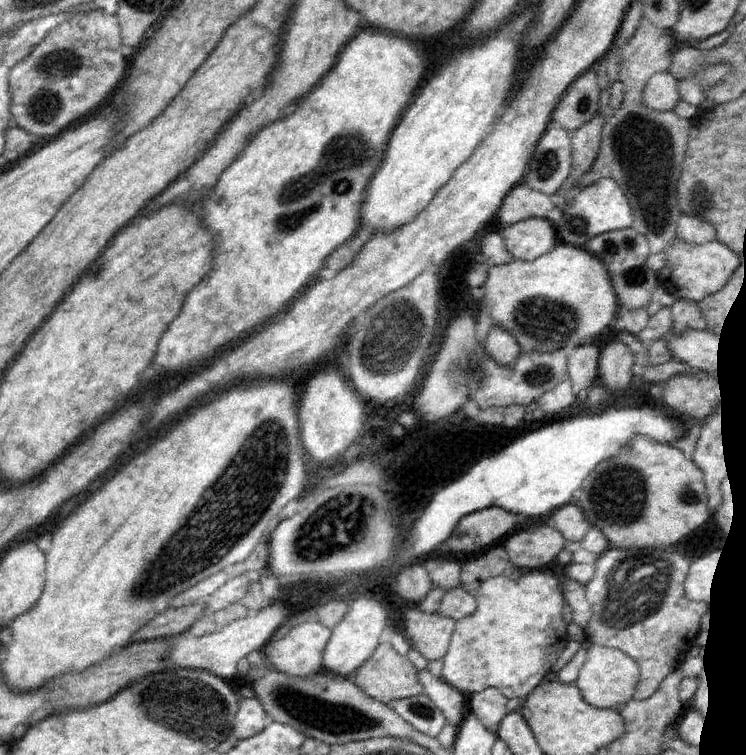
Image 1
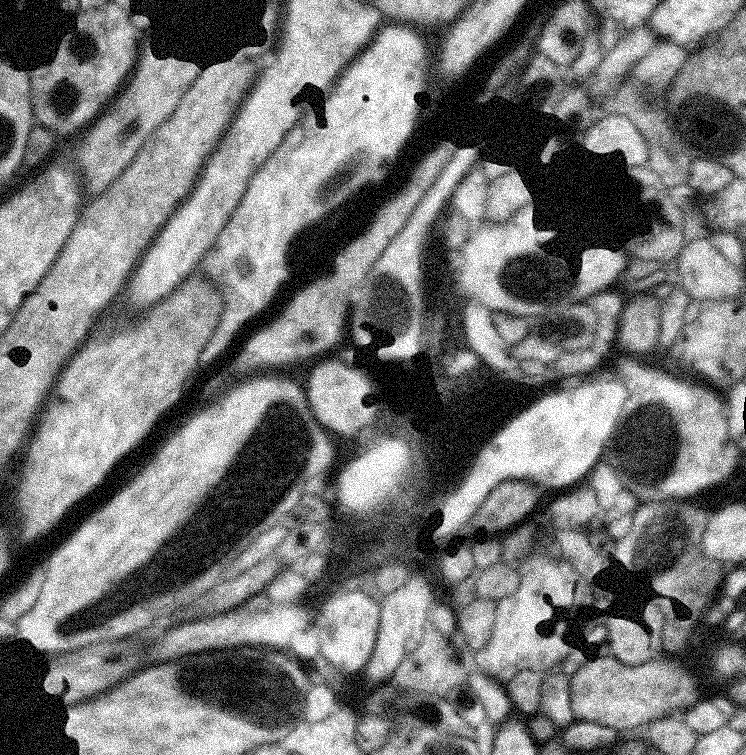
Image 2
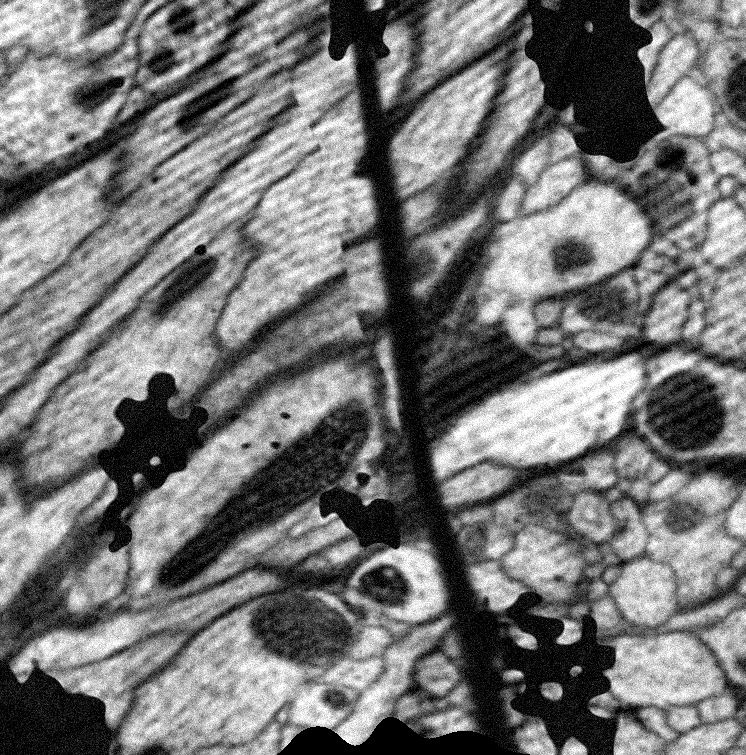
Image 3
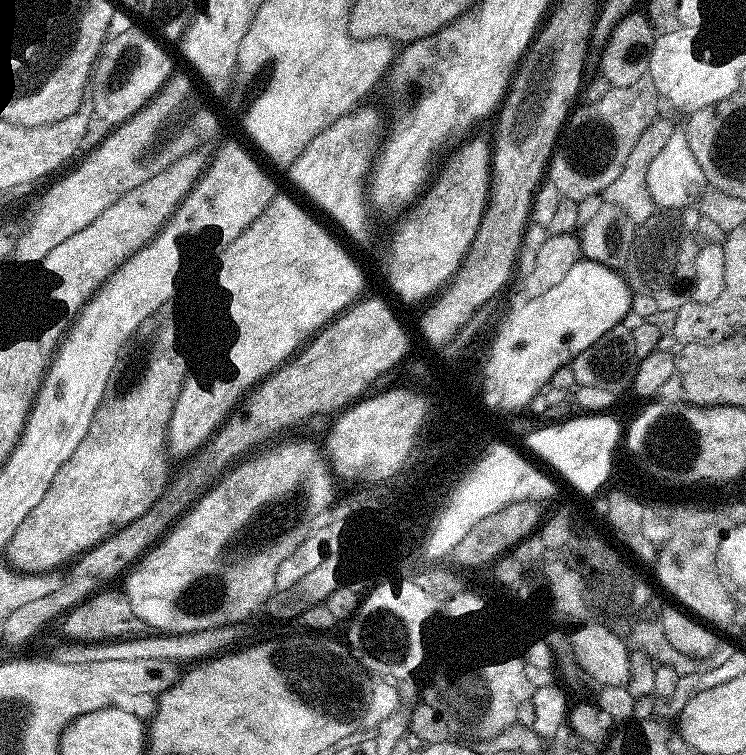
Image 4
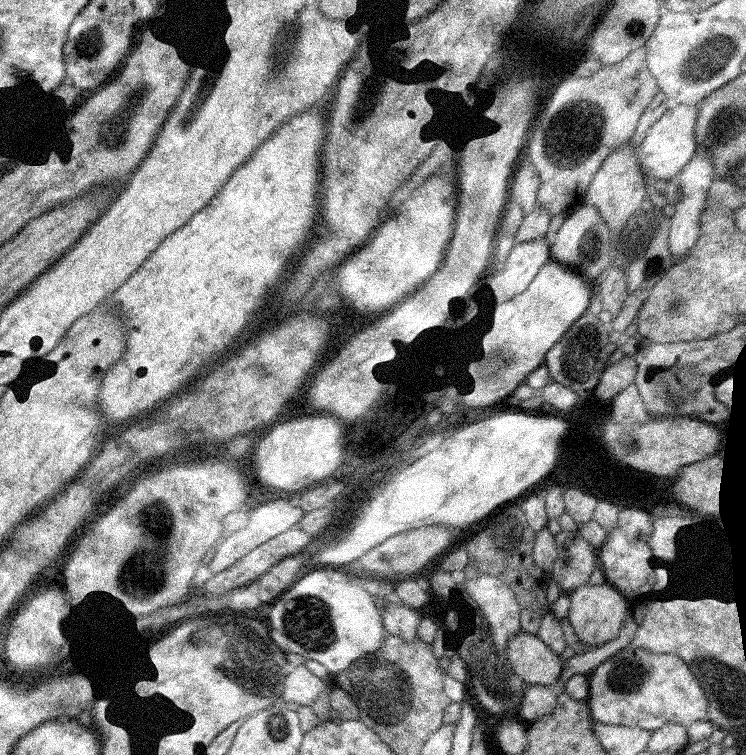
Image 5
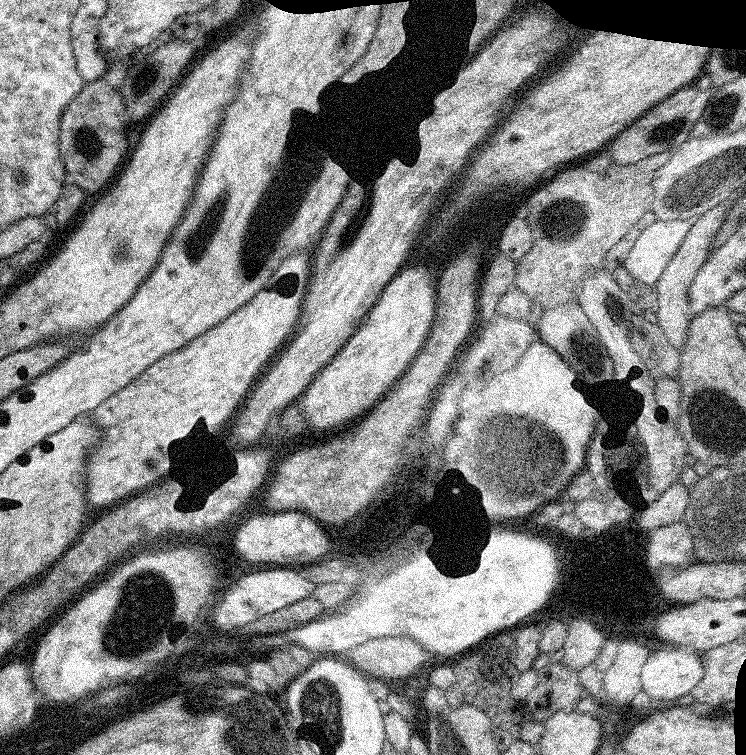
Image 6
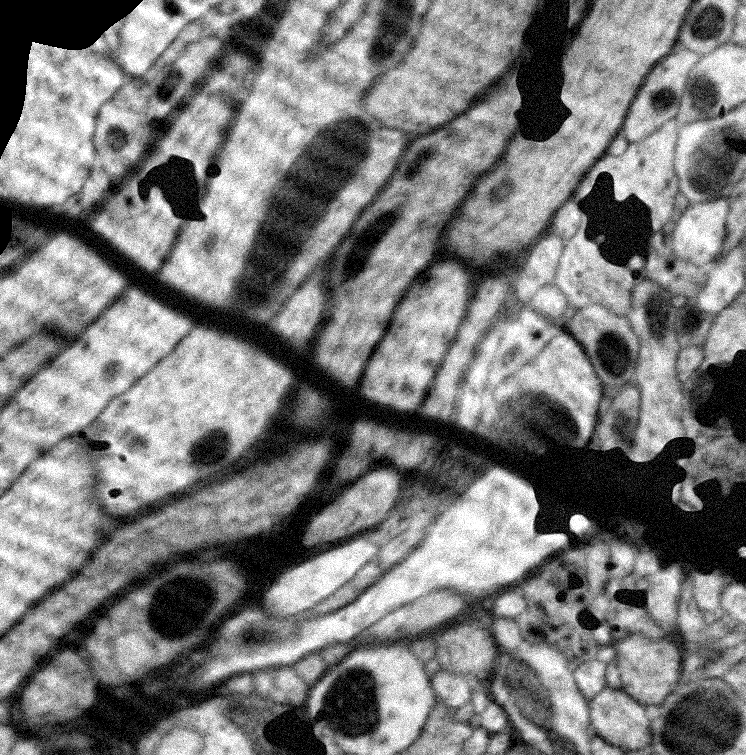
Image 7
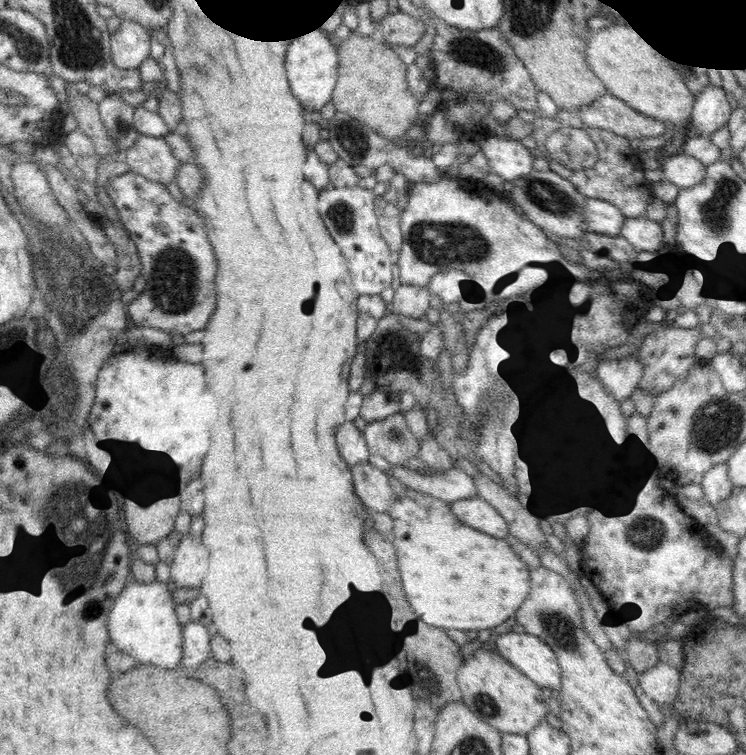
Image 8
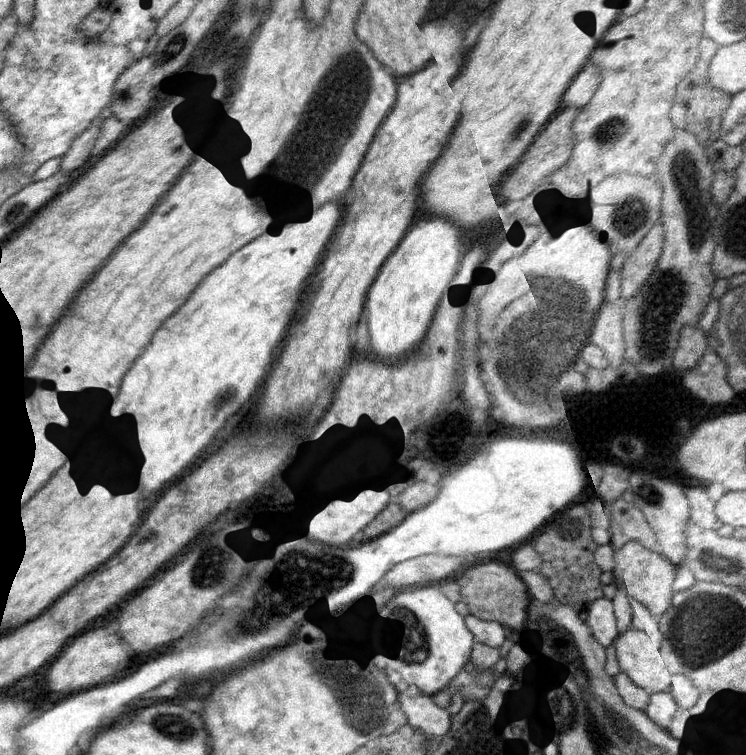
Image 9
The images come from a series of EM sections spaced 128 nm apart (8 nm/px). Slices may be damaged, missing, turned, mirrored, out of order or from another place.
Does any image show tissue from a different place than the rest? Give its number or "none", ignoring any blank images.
8

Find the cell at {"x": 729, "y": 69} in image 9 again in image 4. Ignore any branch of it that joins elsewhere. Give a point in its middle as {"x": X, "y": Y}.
{"x": 674, "y": 178}

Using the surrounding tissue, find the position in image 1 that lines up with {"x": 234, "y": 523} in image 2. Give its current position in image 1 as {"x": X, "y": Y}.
{"x": 194, "y": 557}

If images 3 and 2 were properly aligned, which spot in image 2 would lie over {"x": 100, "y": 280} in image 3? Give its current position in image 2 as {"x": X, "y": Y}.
{"x": 41, "y": 354}

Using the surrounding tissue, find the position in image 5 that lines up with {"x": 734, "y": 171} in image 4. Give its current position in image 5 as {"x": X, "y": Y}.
{"x": 715, "y": 150}

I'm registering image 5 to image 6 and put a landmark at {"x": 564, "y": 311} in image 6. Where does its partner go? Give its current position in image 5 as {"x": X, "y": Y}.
{"x": 579, "y": 231}

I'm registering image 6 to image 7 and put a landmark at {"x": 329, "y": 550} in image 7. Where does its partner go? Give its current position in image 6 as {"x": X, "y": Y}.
{"x": 264, "y": 571}

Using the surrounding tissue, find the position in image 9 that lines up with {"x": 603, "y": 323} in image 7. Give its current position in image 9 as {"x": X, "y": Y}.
{"x": 620, "y": 182}

